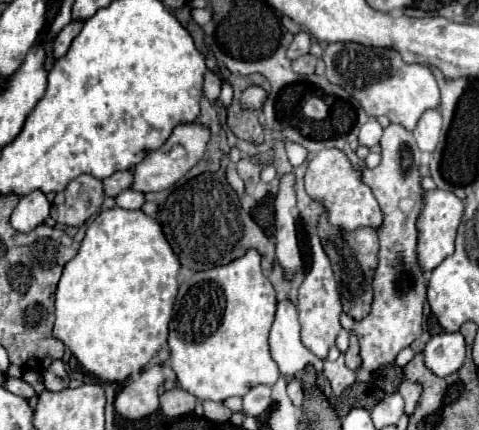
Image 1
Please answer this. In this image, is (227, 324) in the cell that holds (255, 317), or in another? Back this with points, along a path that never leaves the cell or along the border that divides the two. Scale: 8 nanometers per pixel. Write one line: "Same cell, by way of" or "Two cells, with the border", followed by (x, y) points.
Same cell, by way of (241, 325)

